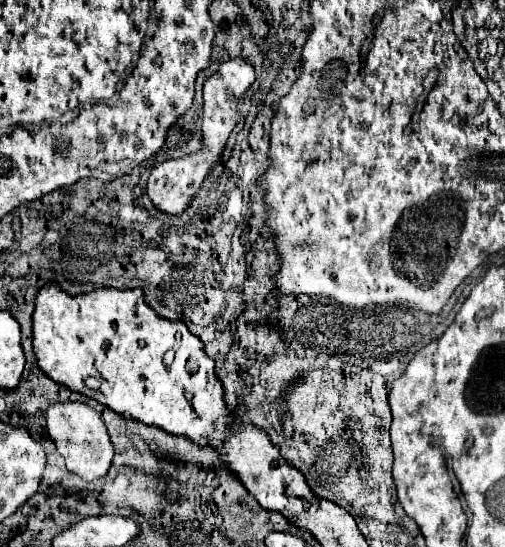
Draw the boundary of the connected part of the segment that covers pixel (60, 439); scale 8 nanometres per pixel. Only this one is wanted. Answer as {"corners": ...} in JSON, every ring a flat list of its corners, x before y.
{"corners":[[82,402,52,404,46,410,46,430,48,430,50,440,56,444,58,454,66,460,66,468,70,472,78,474,80,478,84,478,88,482,100,480,106,476,106,472,112,464,114,448,110,444,108,430,96,410,92,410,90,406,86,406]]}

